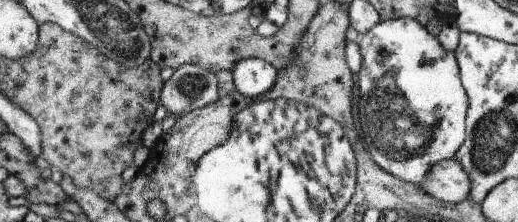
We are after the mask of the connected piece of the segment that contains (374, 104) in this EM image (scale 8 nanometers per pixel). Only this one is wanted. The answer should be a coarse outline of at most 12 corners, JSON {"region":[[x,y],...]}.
{"region":[[411,18],[360,39],[374,163],[422,184],[465,141],[454,53]]}

